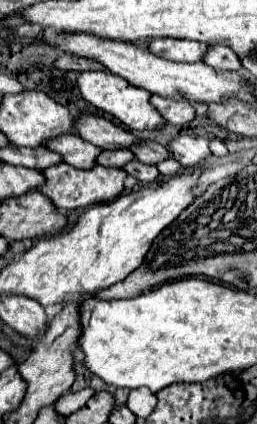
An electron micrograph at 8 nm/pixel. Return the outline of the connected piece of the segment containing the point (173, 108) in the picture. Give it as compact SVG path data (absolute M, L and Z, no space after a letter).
M152 95L150 101L170 125L184 125L196 117L196 109L188 101L174 101L162 95Z

